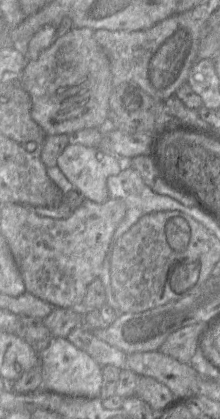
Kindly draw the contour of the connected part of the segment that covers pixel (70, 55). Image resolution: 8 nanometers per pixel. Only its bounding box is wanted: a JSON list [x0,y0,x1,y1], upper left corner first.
[20,27,112,135]

